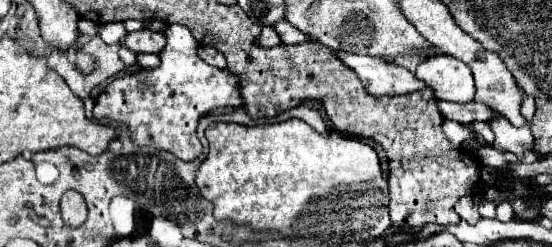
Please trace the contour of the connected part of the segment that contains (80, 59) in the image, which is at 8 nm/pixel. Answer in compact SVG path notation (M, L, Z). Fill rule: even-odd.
M77 50L77 52L73 54L73 62L75 62L75 66L79 66L81 72L89 72L89 70L93 68L93 58L89 58L89 56L83 54L81 50Z

